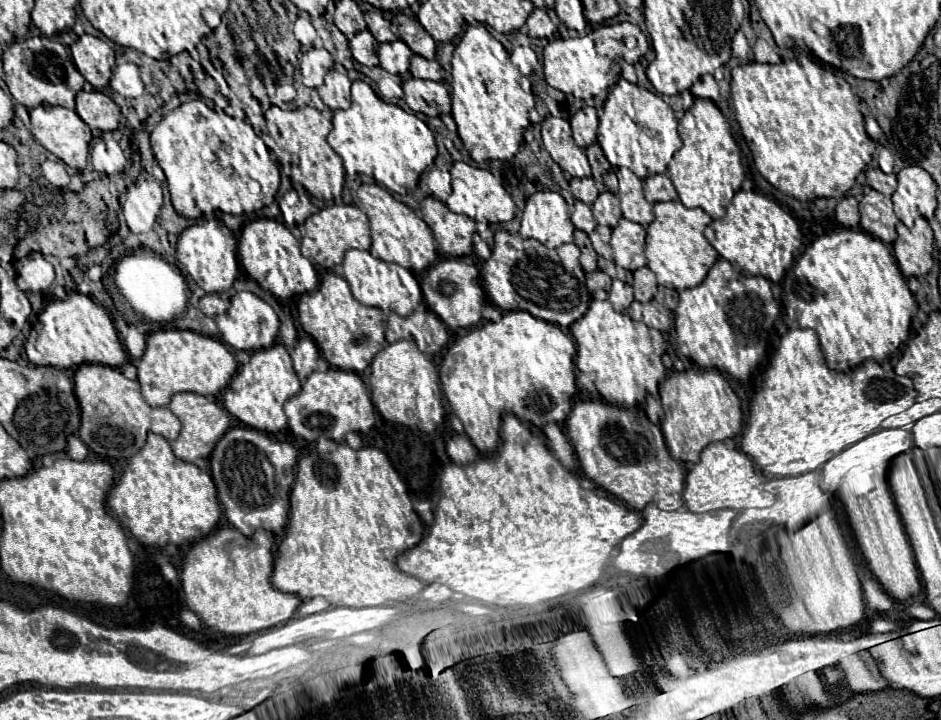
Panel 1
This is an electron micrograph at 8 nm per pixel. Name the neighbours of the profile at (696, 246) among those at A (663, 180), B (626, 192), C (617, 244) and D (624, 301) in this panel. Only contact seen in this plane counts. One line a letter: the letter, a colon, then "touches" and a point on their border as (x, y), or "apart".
A: touches (665, 201)
B: touches (653, 216)
C: touches (645, 246)
D: apart

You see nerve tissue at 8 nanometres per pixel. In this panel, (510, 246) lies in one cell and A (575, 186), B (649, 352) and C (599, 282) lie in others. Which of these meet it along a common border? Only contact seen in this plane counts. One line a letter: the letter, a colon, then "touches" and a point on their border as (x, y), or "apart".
A: apart
B: touches (583, 315)
C: touches (586, 285)

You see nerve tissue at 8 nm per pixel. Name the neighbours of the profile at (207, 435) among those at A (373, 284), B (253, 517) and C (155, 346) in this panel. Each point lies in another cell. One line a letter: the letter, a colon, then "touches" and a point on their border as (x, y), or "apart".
A: apart
B: touches (218, 440)
C: touches (191, 392)

